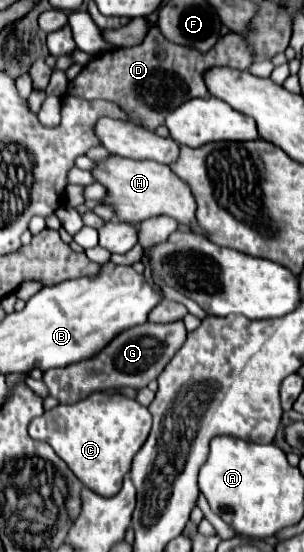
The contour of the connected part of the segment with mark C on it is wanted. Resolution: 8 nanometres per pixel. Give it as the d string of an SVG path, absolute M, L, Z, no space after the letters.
M94 392L76 404L58 404L36 418L28 432L34 440L42 440L70 466L76 478L100 496L114 496L122 488L124 476L130 472L132 458L150 434L152 416L148 408L120 392Z

